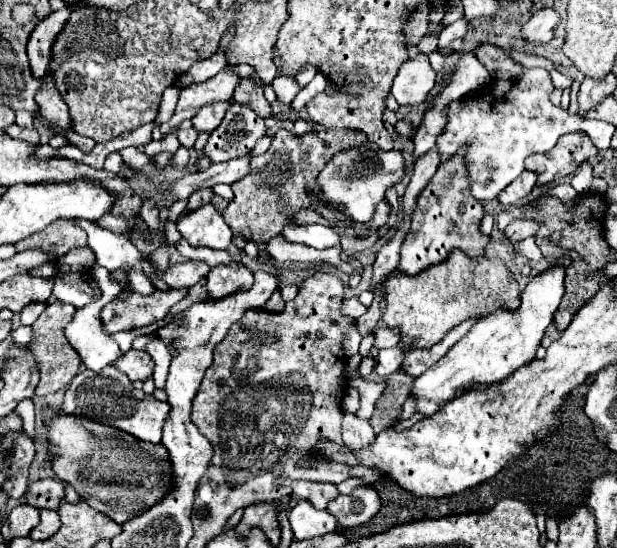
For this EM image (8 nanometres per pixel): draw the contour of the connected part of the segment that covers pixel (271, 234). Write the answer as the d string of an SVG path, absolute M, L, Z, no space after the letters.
M319 128L299 138L287 130L279 130L271 142L271 148L265 154L251 160L251 172L245 178L239 178L231 184L235 198L223 210L223 218L233 230L233 236L241 236L247 242L255 242L259 248L259 262L273 264L265 246L271 238L283 236L285 226L293 222L299 210L315 210L315 204L309 200L307 192L311 192L319 204L331 208L317 184L317 176L325 168L325 164L341 150L361 148L365 146L365 142L367 136L363 132L350 134Z

